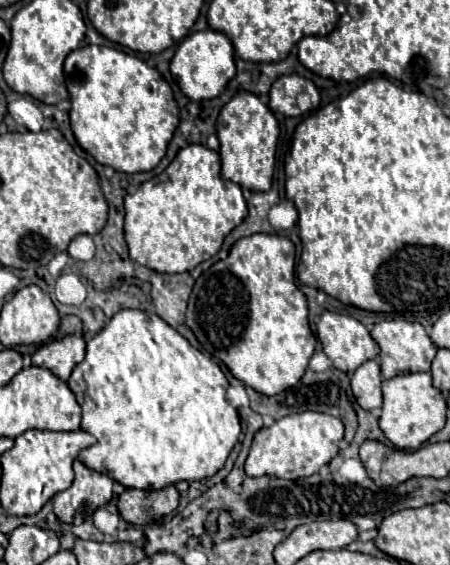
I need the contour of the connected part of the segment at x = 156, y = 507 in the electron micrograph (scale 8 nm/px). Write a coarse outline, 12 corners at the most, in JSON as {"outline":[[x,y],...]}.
{"outline":[[127,488],[117,508],[125,522],[149,520],[173,512],[179,492]]}

